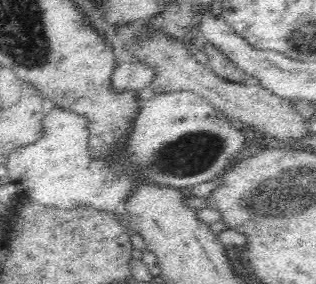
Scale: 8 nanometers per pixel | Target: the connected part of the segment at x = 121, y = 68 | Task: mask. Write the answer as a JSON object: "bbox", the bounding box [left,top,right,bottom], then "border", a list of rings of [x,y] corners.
{"bbox":[111,62,153,93],"border":[[[123,62],[119,64],[111,74],[111,91],[113,93],[123,91],[135,91],[149,86],[153,78],[153,69],[139,62]]]}

